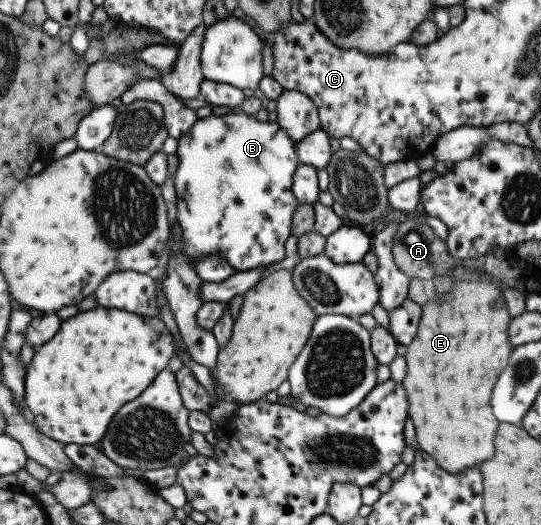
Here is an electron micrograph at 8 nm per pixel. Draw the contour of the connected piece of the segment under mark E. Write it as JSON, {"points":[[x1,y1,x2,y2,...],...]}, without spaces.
{"points":[[485,278,458,280,446,295,440,299,433,297,424,303,415,339,406,345,406,376,401,385,407,390,408,414,414,423,416,443,420,450,436,461,436,465,452,475,484,463,494,453,492,437,498,421,490,411,488,399,490,389,502,367,507,365,513,347,506,339,506,325,511,317,508,317,502,287,498,282]]}

